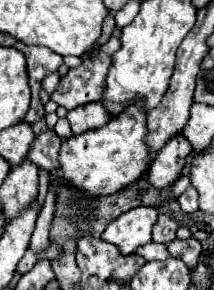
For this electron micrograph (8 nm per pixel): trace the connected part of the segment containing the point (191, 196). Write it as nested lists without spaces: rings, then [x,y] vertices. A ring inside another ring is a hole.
[[[188,188],[188,190],[178,198],[178,202],[180,202],[180,208],[182,208],[184,212],[196,212],[196,210],[198,210],[198,192],[196,192],[196,188]]]

